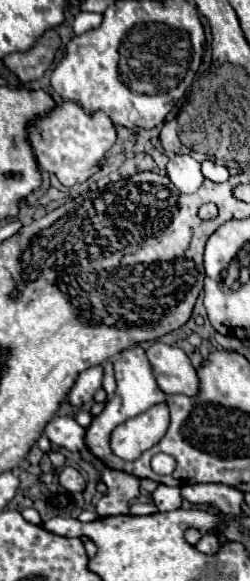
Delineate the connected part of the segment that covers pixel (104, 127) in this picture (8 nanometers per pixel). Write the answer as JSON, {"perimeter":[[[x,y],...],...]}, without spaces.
{"perimeter":[[[66,101],[64,105],[56,105],[46,117],[28,125],[28,141],[36,153],[40,169],[56,175],[64,187],[74,187],[96,171],[104,153],[116,141],[116,129],[104,113],[86,113],[76,103]]]}

